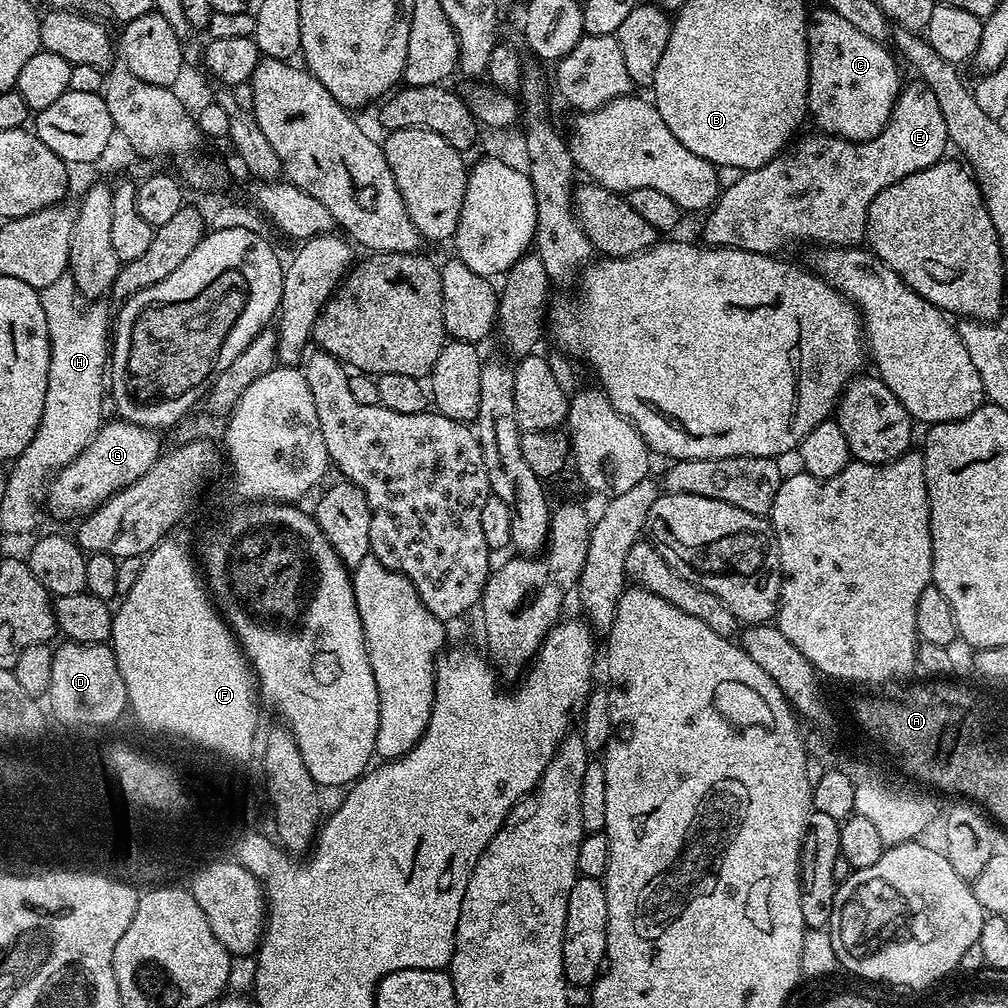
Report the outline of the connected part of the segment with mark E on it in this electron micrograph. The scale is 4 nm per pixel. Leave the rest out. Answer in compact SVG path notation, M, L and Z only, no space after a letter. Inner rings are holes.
M915 83L910 85L909 88L907 85L901 91L892 111L892 116L888 119L888 125L874 138L870 138L869 140L842 140L839 136L815 134L816 136L808 136L805 140L797 139L795 143L785 148L779 156L775 156L773 160L766 162L761 168L750 168L741 171L737 175L740 177L729 188L727 185L721 191L716 203L712 205L710 211L703 217L703 219L705 218L703 243L714 248L740 248L743 252L763 252L765 254L775 253L775 248L783 240L817 240L820 246L831 246L834 248L854 248L863 245L868 230L868 207L870 206L870 202L874 202L874 198L878 198L878 194L882 194L882 190L886 190L886 186L894 186L894 182L898 182L918 170L926 170L930 166L937 164L939 160L945 159L947 152L944 151L949 151L950 148L946 122L940 113L938 98L929 88L925 88L923 83Z

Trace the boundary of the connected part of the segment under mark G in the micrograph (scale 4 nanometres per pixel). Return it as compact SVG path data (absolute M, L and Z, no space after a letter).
M119 418L110 420L101 423L96 437L89 442L86 450L82 450L82 454L78 454L78 458L71 460L66 467L60 469L48 481L46 485L46 508L47 511L49 508L58 519L76 522L83 517L91 516L93 510L101 508L106 501L111 500L115 492L120 492L126 486L138 482L138 478L142 478L142 474L146 474L146 470L150 470L150 466L154 466L154 462L160 459L162 449L160 449L160 440L156 437L159 435L153 429L143 428Z

